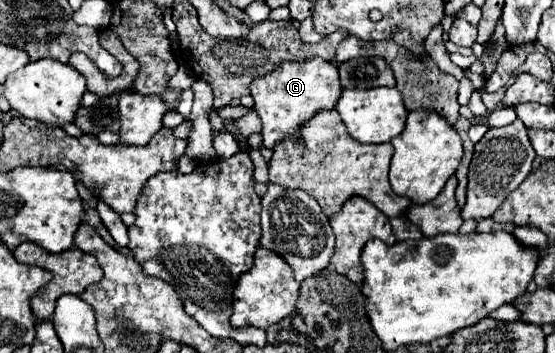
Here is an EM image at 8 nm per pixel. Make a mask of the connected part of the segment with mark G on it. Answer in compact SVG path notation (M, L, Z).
M316 57L304 61L283 61L278 69L270 75L258 77L250 83L250 95L254 99L254 111L262 119L262 137L264 147L272 149L276 141L298 135L300 125L310 119L320 109L334 109L340 99L340 81L338 81L338 67L326 67L322 58Z

